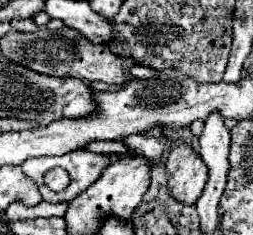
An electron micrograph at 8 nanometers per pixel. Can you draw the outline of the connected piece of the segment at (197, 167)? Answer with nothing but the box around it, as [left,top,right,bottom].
[166,145,208,203]

